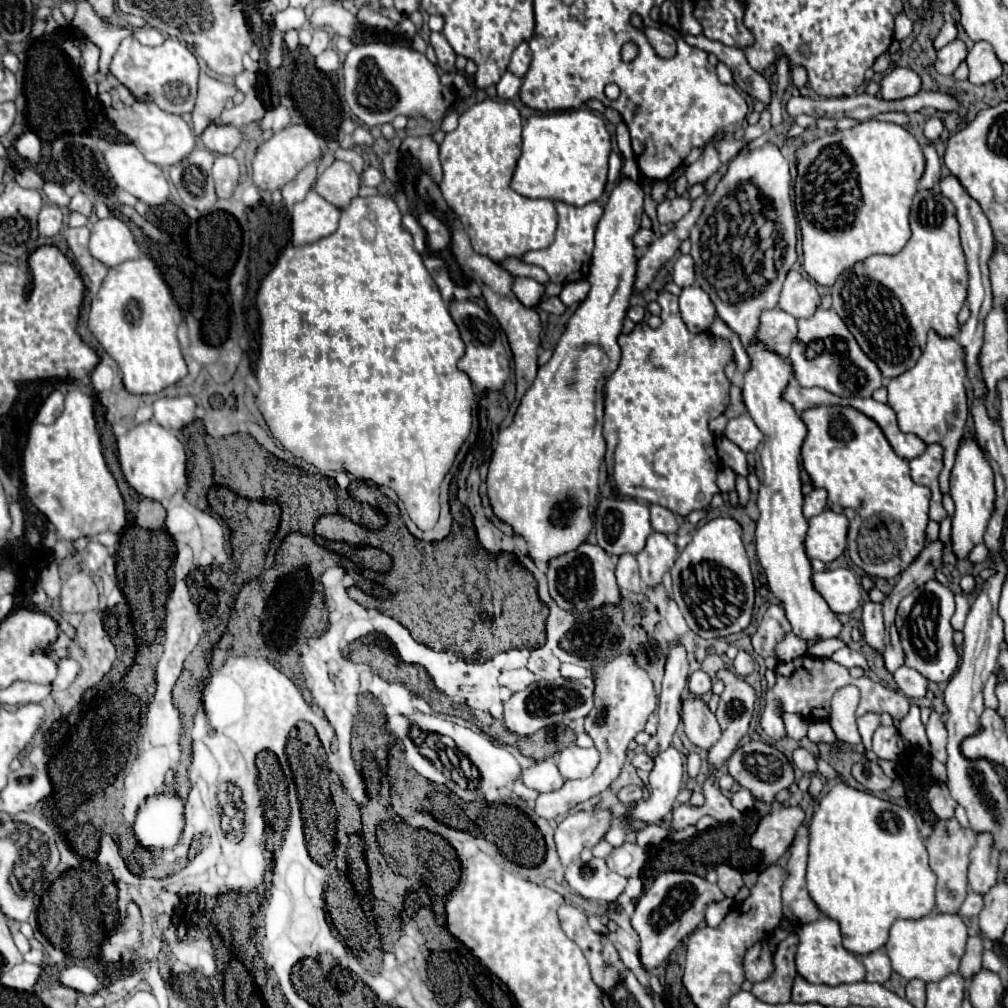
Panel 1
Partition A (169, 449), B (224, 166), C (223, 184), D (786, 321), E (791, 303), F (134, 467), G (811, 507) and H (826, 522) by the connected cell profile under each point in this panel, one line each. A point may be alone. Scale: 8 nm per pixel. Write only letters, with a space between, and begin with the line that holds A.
A F
B C
D
E
G
H

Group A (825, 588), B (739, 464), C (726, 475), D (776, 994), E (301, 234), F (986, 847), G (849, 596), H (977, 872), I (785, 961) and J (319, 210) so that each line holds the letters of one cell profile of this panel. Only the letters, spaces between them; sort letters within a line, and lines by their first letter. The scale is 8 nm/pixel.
A G
B
C
D I
E J
F H

